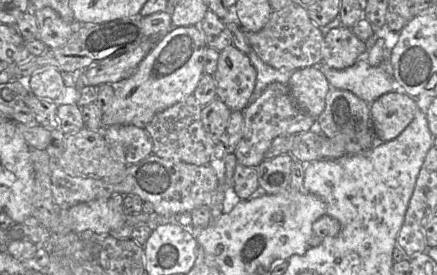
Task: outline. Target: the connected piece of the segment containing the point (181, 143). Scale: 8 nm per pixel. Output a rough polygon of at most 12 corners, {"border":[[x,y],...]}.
{"border":[[193,94],[144,129],[152,154],[208,165],[215,144]]}

